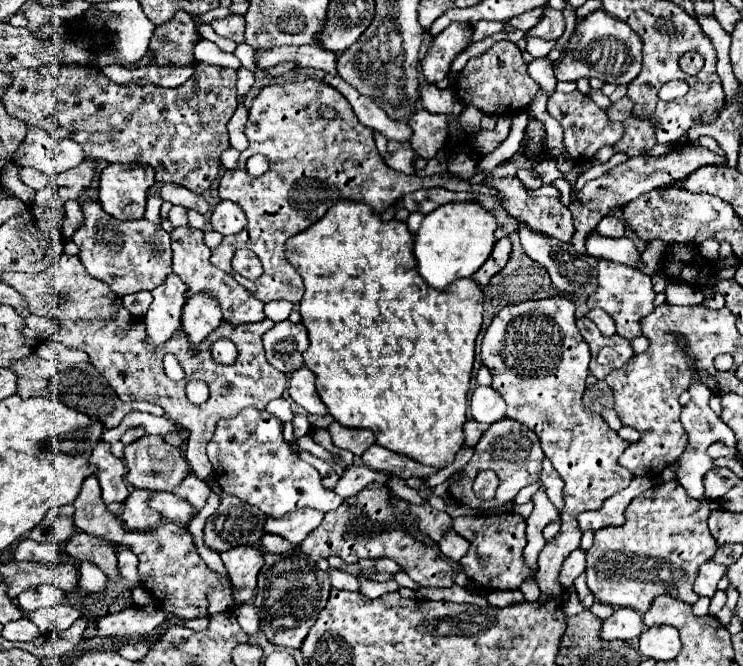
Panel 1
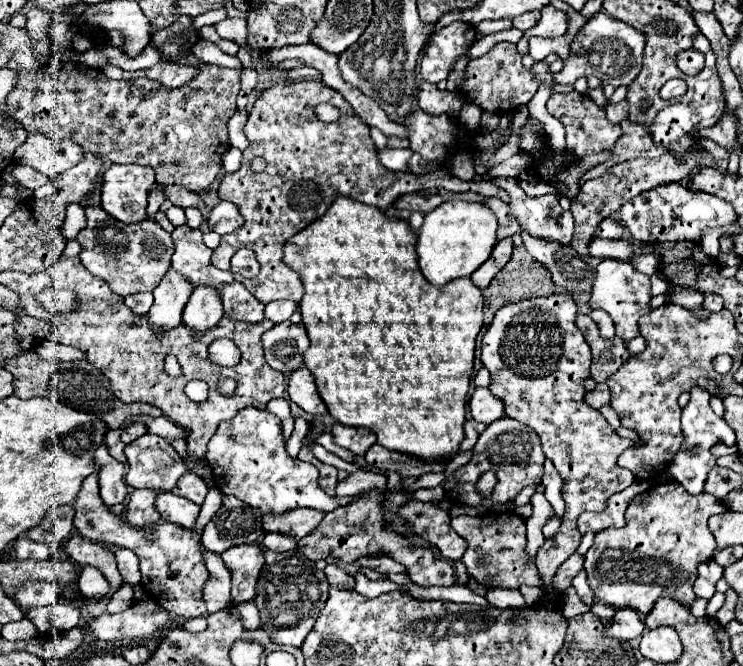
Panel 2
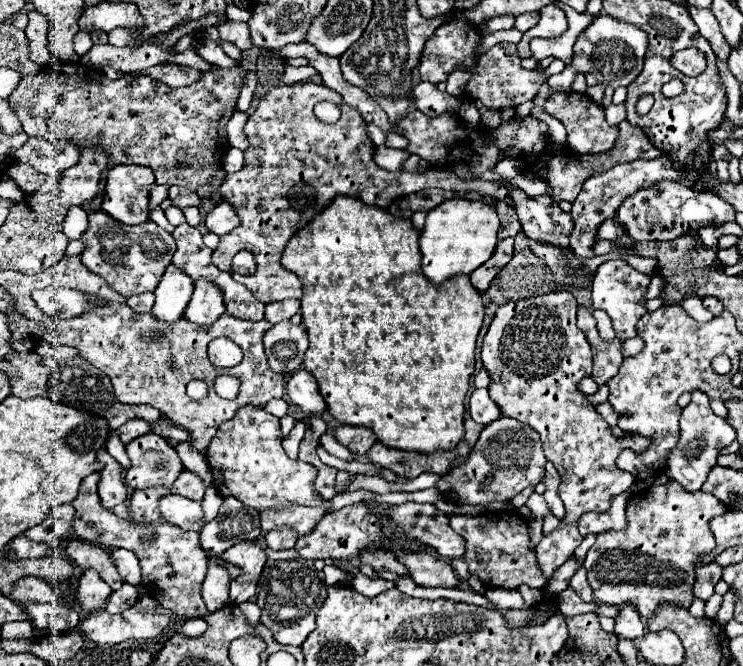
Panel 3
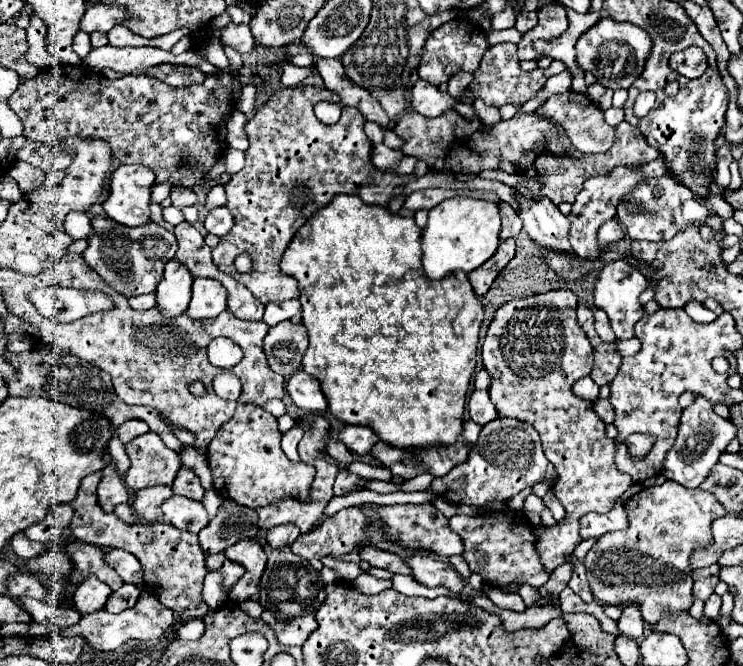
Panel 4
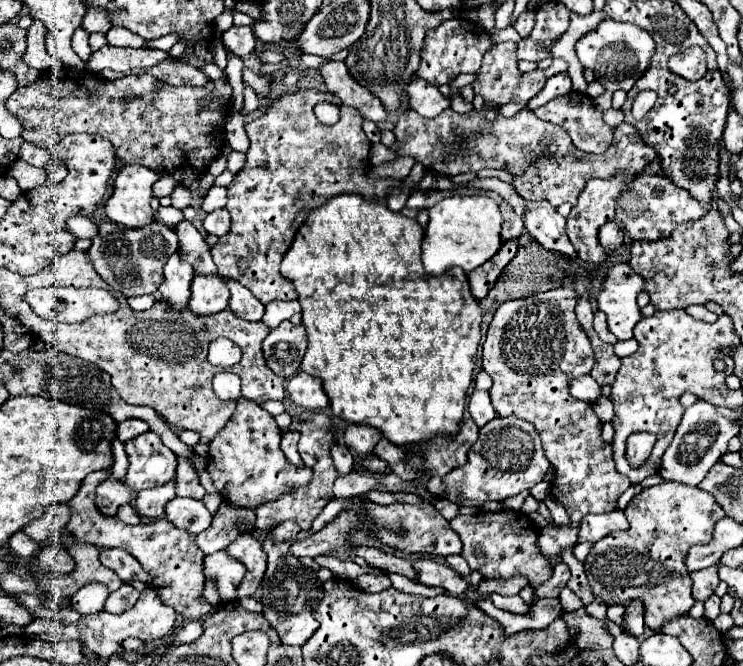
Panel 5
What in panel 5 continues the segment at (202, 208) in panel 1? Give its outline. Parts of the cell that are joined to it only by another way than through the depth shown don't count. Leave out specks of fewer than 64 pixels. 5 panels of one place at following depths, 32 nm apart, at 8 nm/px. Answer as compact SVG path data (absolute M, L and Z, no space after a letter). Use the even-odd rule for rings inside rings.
M178 184L174 188L174 192L170 194L170 198L172 198L172 206L176 206L180 210L184 210L186 206L194 206L194 198L192 198L190 190L186 186L182 186L182 184Z

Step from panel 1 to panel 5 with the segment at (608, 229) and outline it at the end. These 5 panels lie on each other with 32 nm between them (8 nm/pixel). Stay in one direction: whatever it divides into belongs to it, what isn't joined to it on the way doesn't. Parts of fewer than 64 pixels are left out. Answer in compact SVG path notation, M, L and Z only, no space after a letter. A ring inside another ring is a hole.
M608 222L608 224L604 224L604 226L600 228L598 238L600 238L600 244L602 244L606 250L612 252L612 250L616 250L616 248L622 246L622 242L624 242L624 230L622 230L622 226L616 224L616 222Z

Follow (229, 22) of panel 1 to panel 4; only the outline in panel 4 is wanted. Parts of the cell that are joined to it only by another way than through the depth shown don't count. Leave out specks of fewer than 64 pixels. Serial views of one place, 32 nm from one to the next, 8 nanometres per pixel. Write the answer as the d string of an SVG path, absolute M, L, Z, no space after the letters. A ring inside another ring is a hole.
M230 24L228 28L222 30L222 44L232 46L238 54L246 54L254 48L256 42L246 24Z

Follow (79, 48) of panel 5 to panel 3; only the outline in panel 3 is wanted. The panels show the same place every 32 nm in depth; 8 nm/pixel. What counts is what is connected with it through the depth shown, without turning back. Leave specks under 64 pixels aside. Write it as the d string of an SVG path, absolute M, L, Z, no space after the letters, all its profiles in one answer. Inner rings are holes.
M78 32L78 34L74 36L74 52L76 52L78 56L84 56L90 48L92 48L90 34L88 34L88 32Z

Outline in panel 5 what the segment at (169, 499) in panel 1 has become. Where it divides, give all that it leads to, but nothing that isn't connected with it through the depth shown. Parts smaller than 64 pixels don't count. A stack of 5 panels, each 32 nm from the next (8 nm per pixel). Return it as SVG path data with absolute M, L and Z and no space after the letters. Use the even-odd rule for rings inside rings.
M194 498L170 500L166 506L166 518L190 534L204 532L212 524L212 514L204 506L204 502Z

